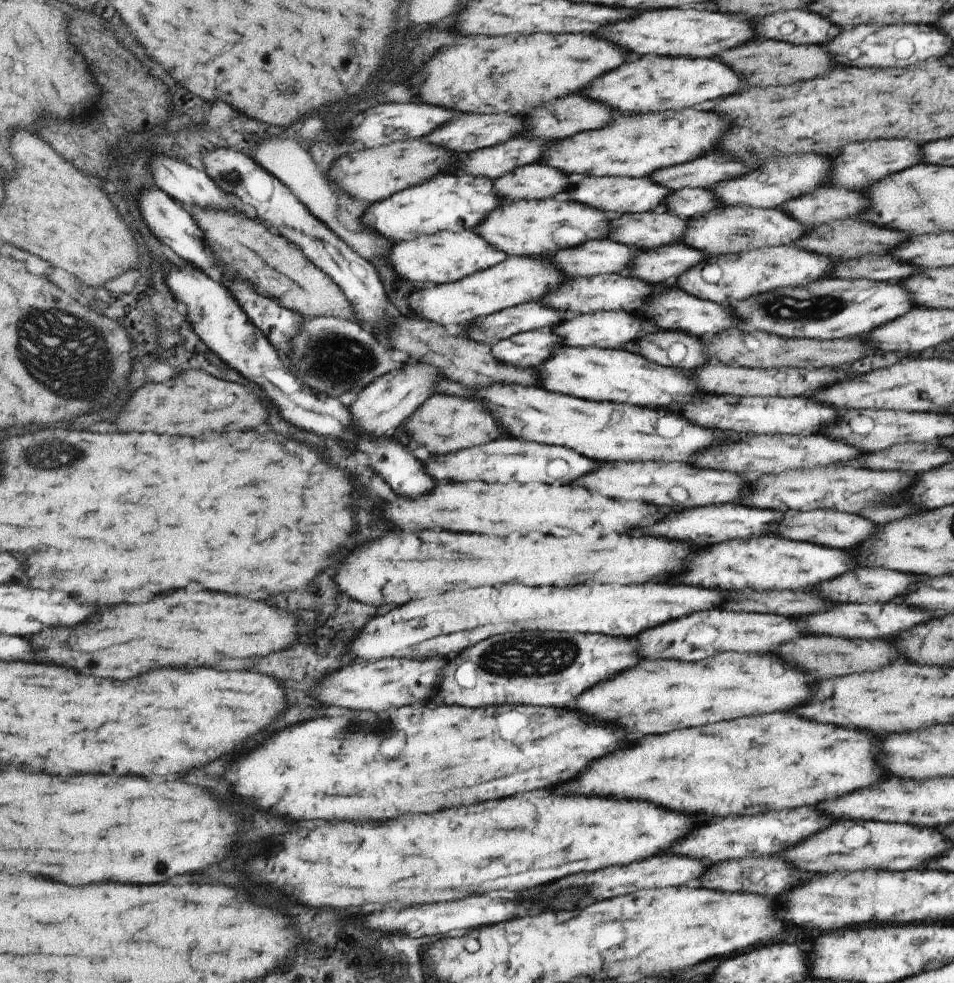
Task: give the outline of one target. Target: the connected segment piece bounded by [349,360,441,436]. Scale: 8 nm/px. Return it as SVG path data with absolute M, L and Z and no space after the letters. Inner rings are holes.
M407 361L403 363L401 368L391 370L389 374L373 380L369 386L365 386L355 402L349 406L349 412L353 416L353 428L359 432L367 432L373 436L389 436L395 432L395 428L409 418L411 412L417 410L417 406L421 406L421 402L425 402L425 398L429 398L433 394L433 386L437 382L437 378L441 378L439 370L429 363Z

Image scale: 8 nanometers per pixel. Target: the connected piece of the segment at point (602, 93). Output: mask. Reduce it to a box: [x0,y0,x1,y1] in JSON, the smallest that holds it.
[585,54,743,114]

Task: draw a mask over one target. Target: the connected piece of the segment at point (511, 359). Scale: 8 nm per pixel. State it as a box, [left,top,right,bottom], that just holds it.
[489,330,559,368]

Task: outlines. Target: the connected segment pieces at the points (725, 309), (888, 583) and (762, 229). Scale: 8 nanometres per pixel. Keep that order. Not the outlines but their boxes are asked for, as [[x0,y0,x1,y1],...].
[[647,288,737,340],[817,568,917,602],[680,205,807,254]]

